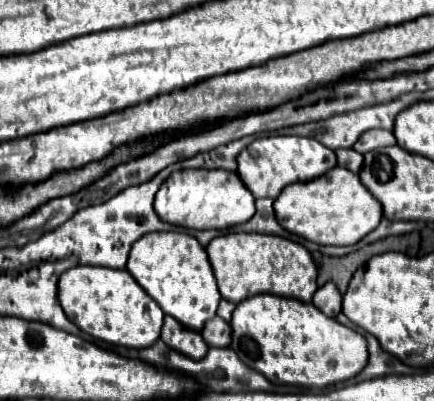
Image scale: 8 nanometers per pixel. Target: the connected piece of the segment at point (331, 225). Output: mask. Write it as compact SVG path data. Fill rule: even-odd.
M334 167L334 171L306 183L292 183L274 201L274 211L284 229L318 245L356 245L374 231L382 219L382 205L378 199L366 191L356 173L344 167Z

